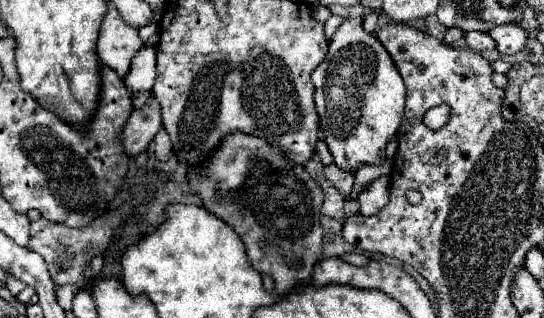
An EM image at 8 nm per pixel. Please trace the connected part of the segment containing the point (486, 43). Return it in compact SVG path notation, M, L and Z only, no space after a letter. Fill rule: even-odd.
M467 32L465 40L467 40L467 46L471 50L475 50L475 52L485 52L485 50L495 48L493 38L489 34L485 34L485 32Z

